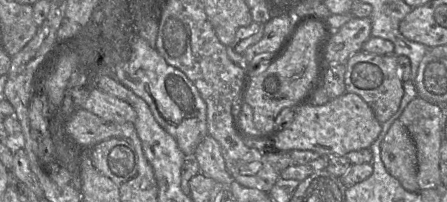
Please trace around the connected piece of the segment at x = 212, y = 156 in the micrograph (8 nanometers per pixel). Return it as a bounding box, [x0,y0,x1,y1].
[194,135,234,186]

